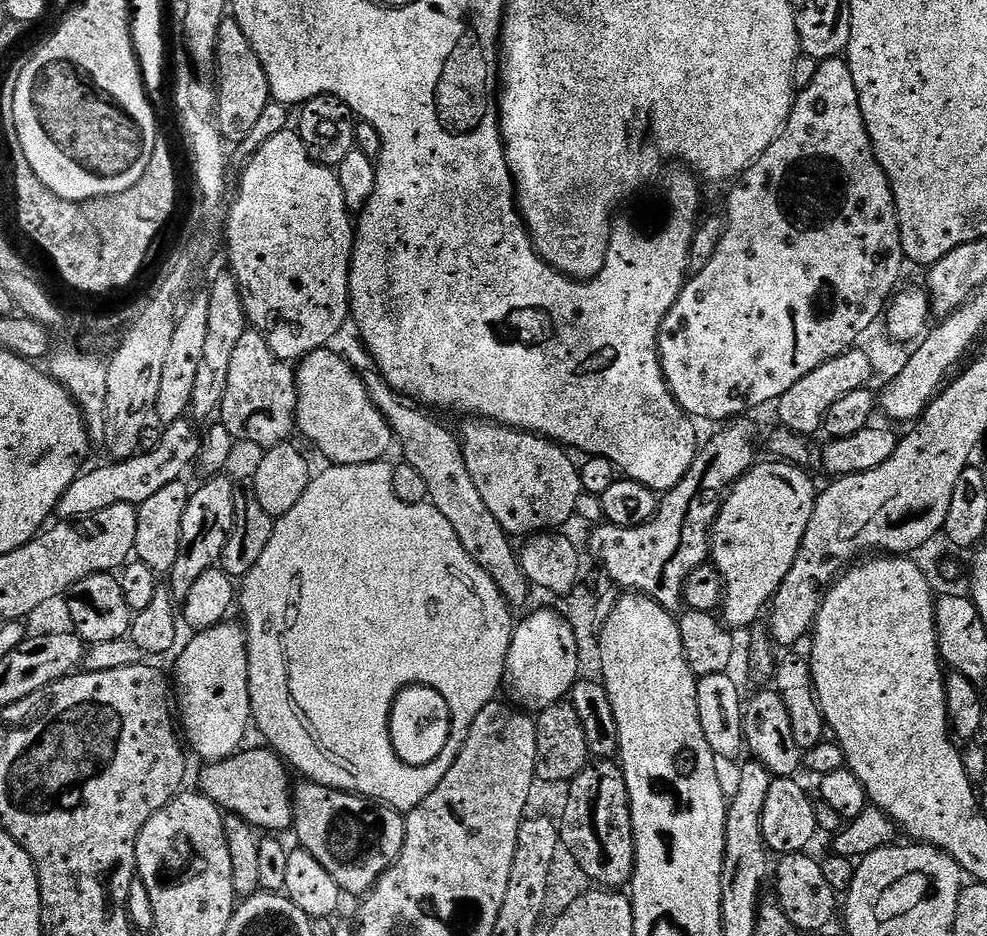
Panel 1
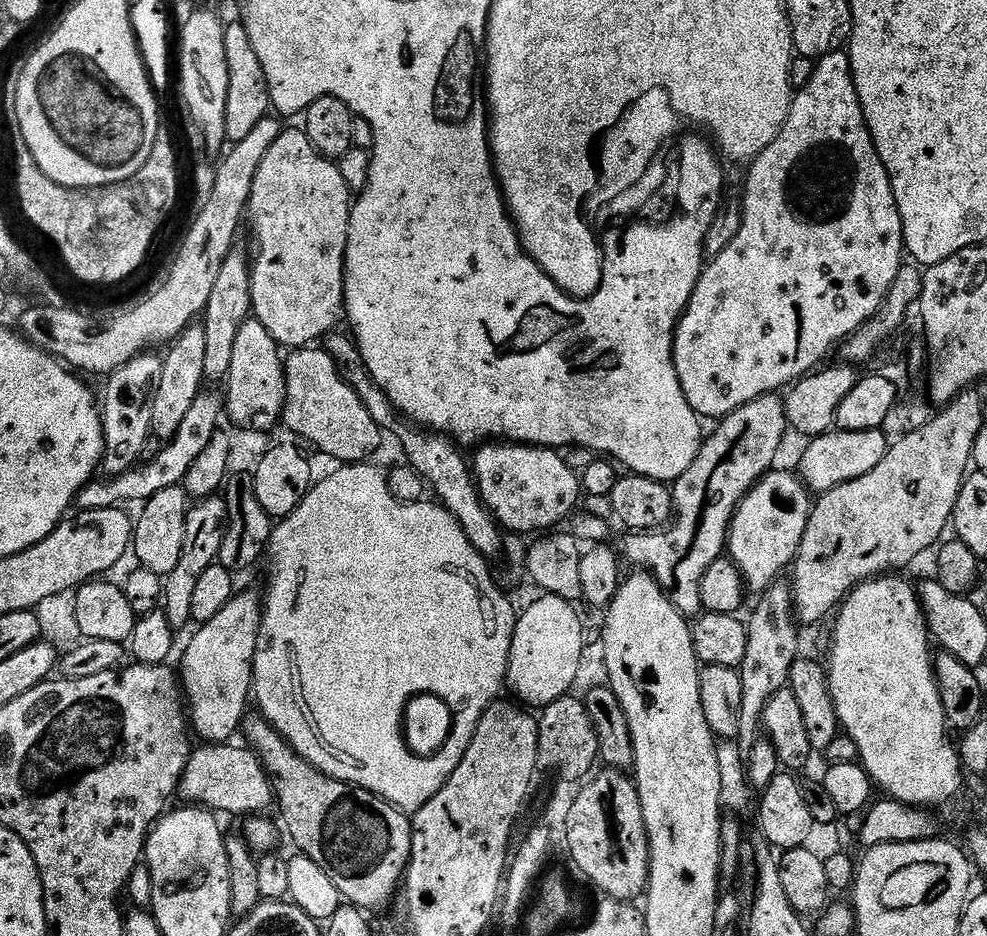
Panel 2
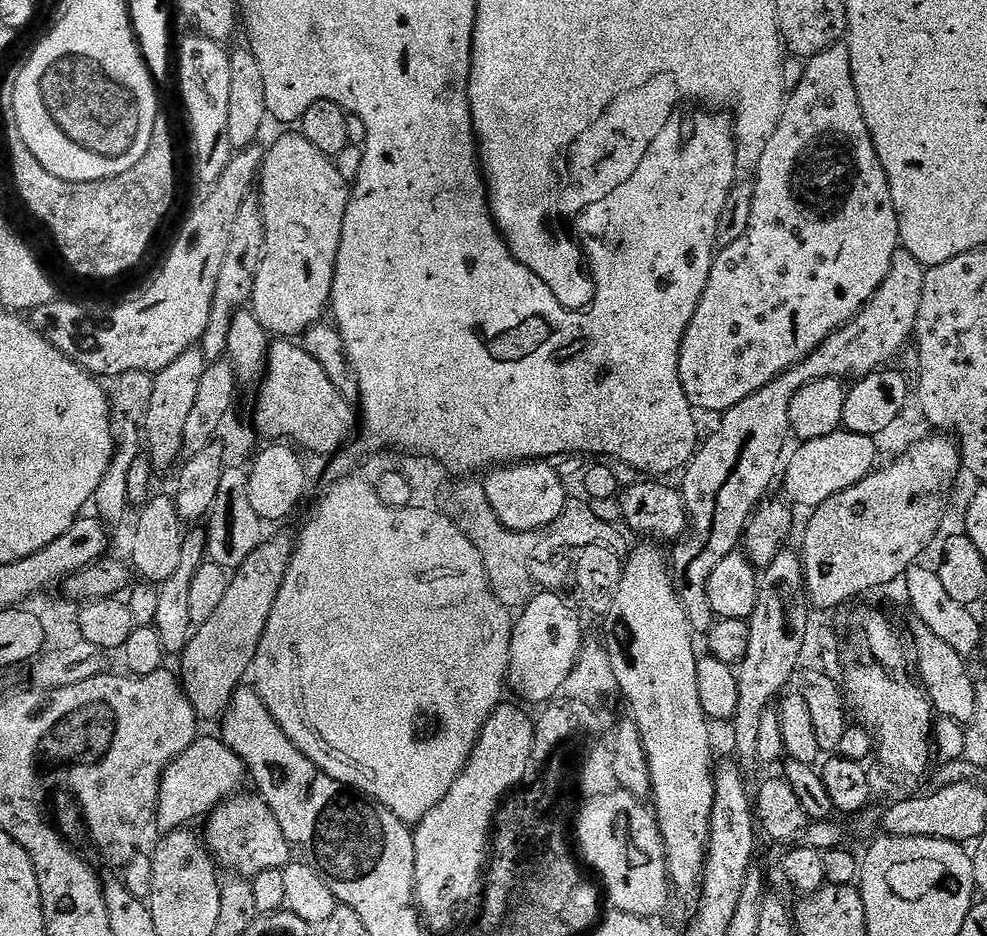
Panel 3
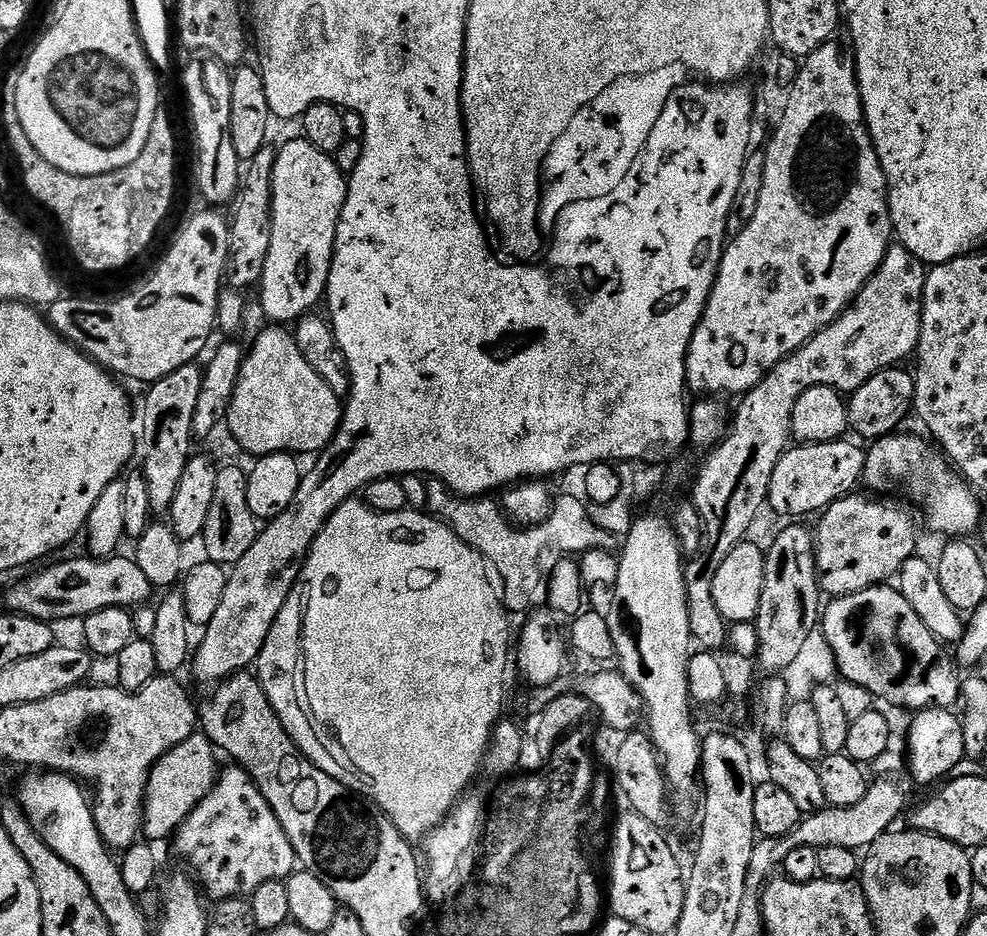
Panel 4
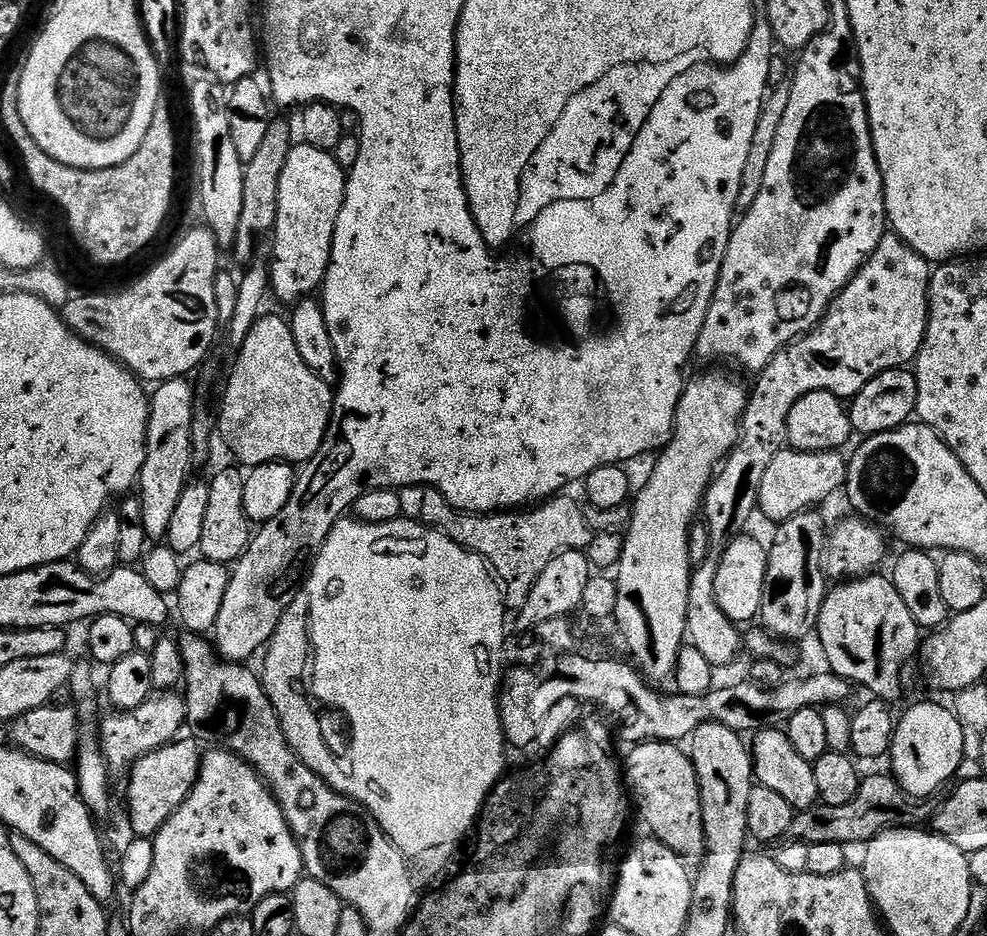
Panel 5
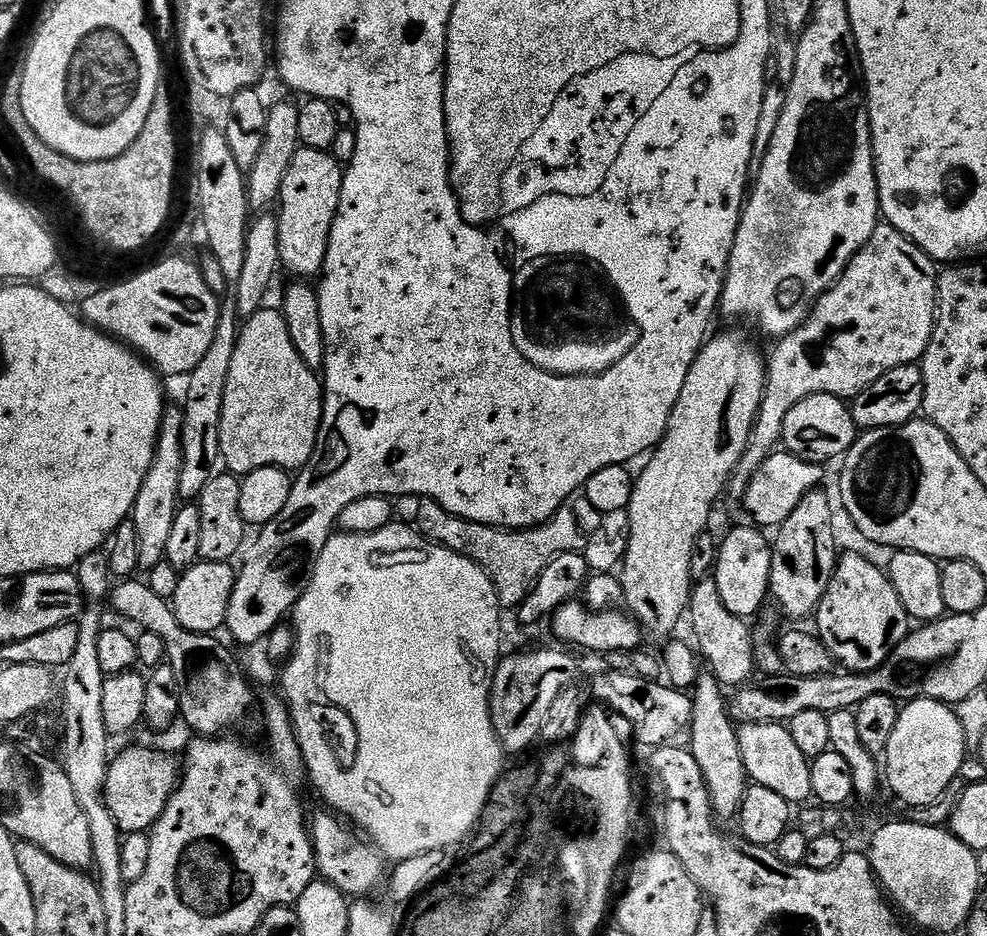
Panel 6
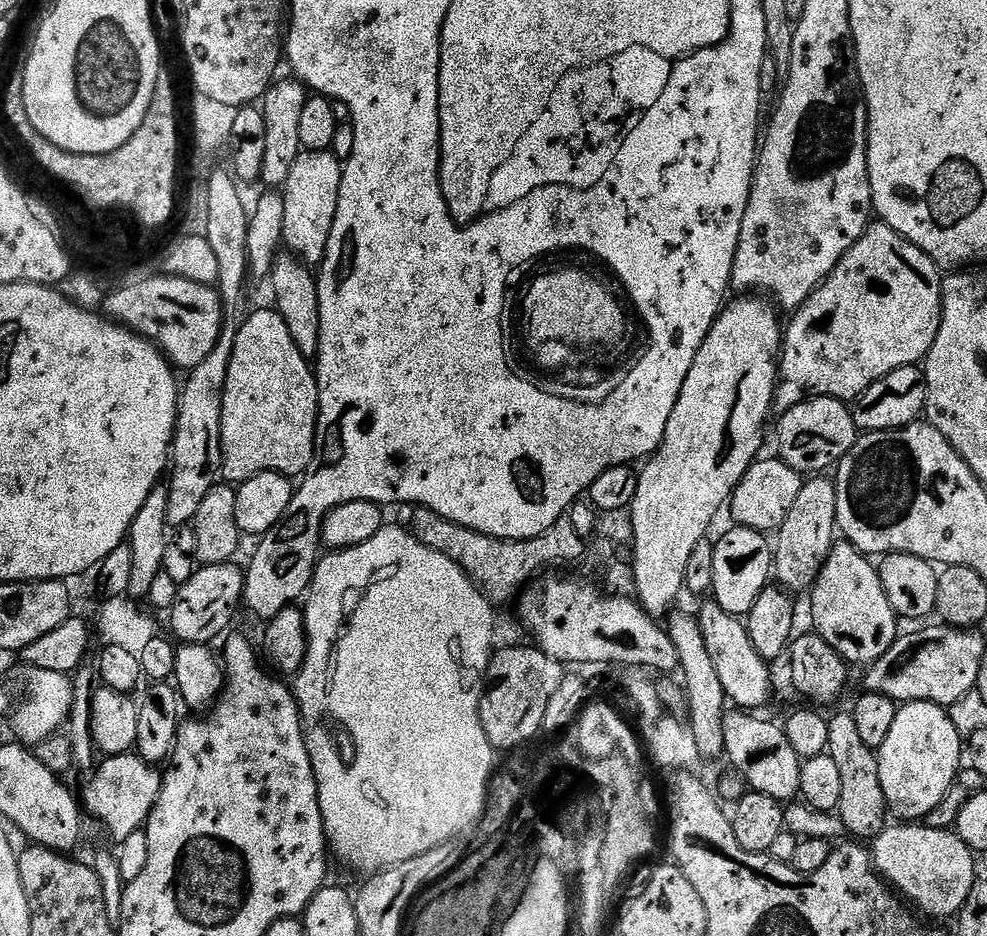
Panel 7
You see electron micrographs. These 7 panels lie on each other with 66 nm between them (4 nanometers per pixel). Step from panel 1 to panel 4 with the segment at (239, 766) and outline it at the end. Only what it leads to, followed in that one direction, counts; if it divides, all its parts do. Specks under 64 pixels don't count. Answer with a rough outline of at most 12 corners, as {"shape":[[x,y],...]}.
{"shape":[[203,731],[150,770],[143,839],[175,837],[216,784]]}

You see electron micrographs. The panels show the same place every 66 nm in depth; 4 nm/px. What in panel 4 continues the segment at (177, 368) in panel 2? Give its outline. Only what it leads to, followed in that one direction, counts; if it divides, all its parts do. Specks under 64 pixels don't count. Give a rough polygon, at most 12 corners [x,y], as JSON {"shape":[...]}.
{"shape":[[201,365],[147,389],[142,471],[167,513],[194,455]]}

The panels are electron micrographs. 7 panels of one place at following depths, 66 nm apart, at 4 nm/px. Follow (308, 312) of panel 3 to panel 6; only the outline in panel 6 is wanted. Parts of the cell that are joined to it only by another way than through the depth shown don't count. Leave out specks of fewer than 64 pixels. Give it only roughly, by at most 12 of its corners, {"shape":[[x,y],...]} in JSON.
{"shape":[[301,146],[278,201],[280,263],[323,272],[344,168]]}

